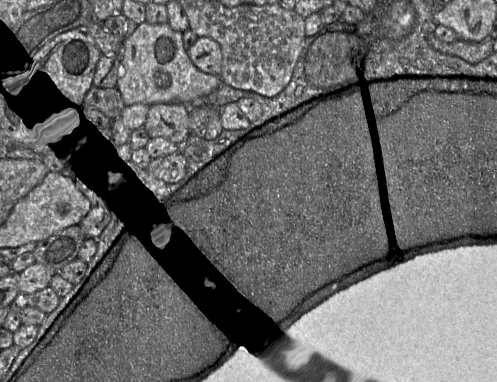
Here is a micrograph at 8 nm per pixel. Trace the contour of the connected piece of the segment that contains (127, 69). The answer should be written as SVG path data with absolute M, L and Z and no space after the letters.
M143 22L137 26L132 35L123 40L116 88L125 106L136 103L149 106L157 103L201 104L221 84L220 76L204 73L192 63L183 45L183 33L173 30L168 22L157 25Z

